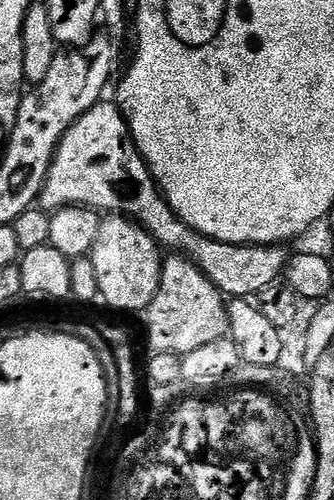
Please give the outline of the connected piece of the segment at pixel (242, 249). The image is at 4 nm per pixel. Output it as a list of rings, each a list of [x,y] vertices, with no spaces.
[[[101,100],[86,115],[82,115],[60,140],[52,166],[44,180],[38,198],[45,211],[64,209],[68,205],[85,205],[104,215],[119,215],[137,222],[156,240],[161,250],[187,257],[214,283],[228,299],[256,299],[266,287],[277,284],[288,266],[289,250],[278,245],[231,245],[203,237],[168,206],[168,201],[156,186],[144,157],[132,142],[120,106],[111,100]]]

